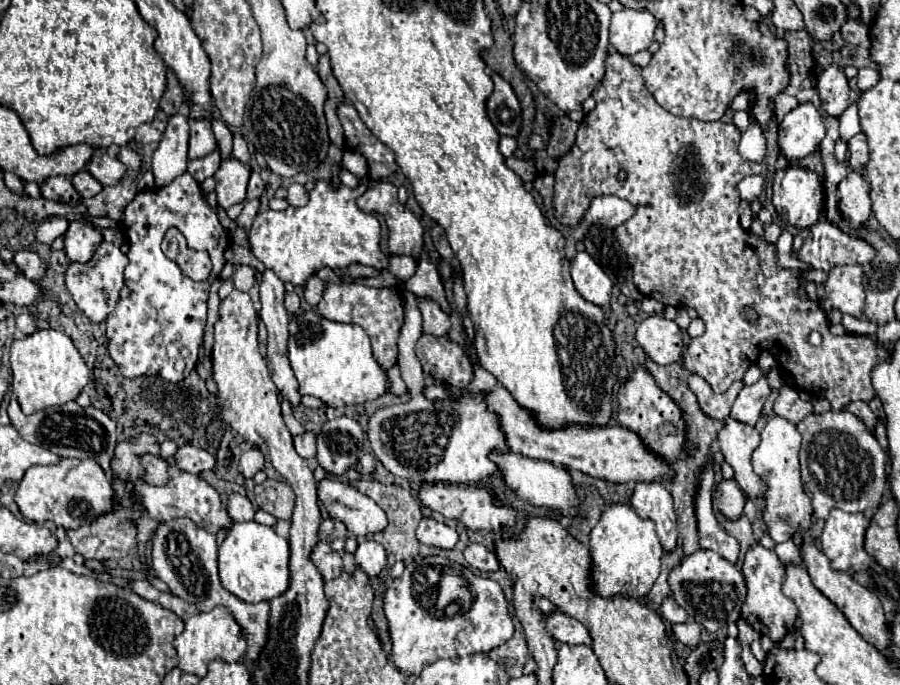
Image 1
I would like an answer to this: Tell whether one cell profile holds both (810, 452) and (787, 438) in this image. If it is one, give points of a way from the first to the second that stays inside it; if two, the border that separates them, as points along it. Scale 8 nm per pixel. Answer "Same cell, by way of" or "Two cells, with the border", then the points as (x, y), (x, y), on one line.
Two cells, with the border (797, 425), (797, 430), (799, 430), (802, 436), (798, 455), (801, 480), (804, 484), (805, 494), (810, 498), (812, 516)

